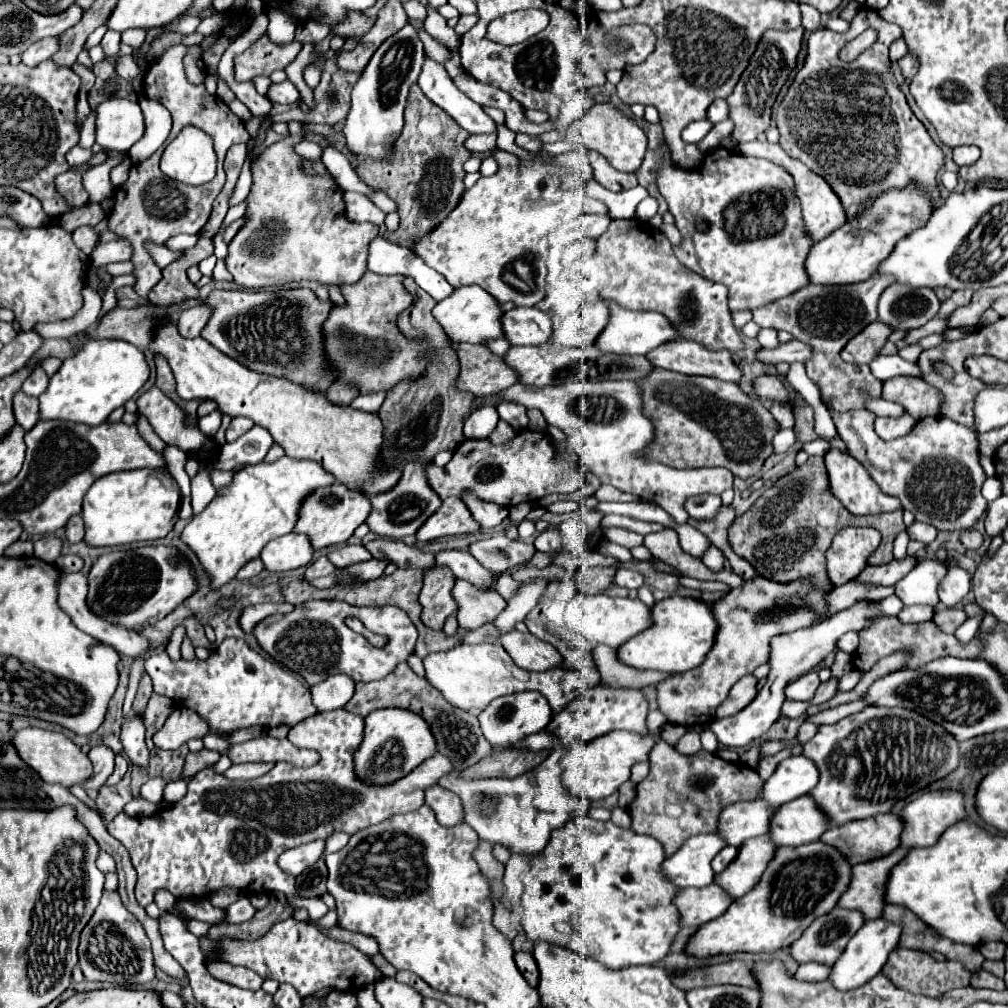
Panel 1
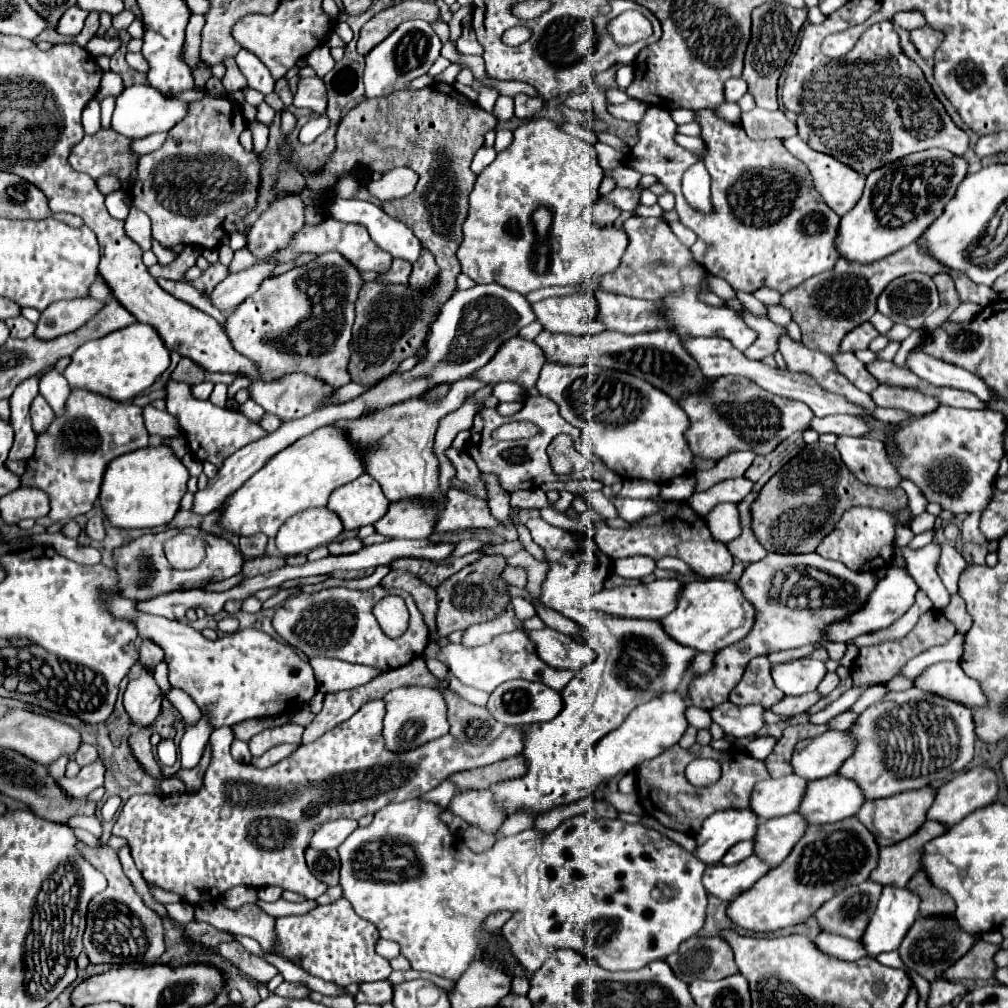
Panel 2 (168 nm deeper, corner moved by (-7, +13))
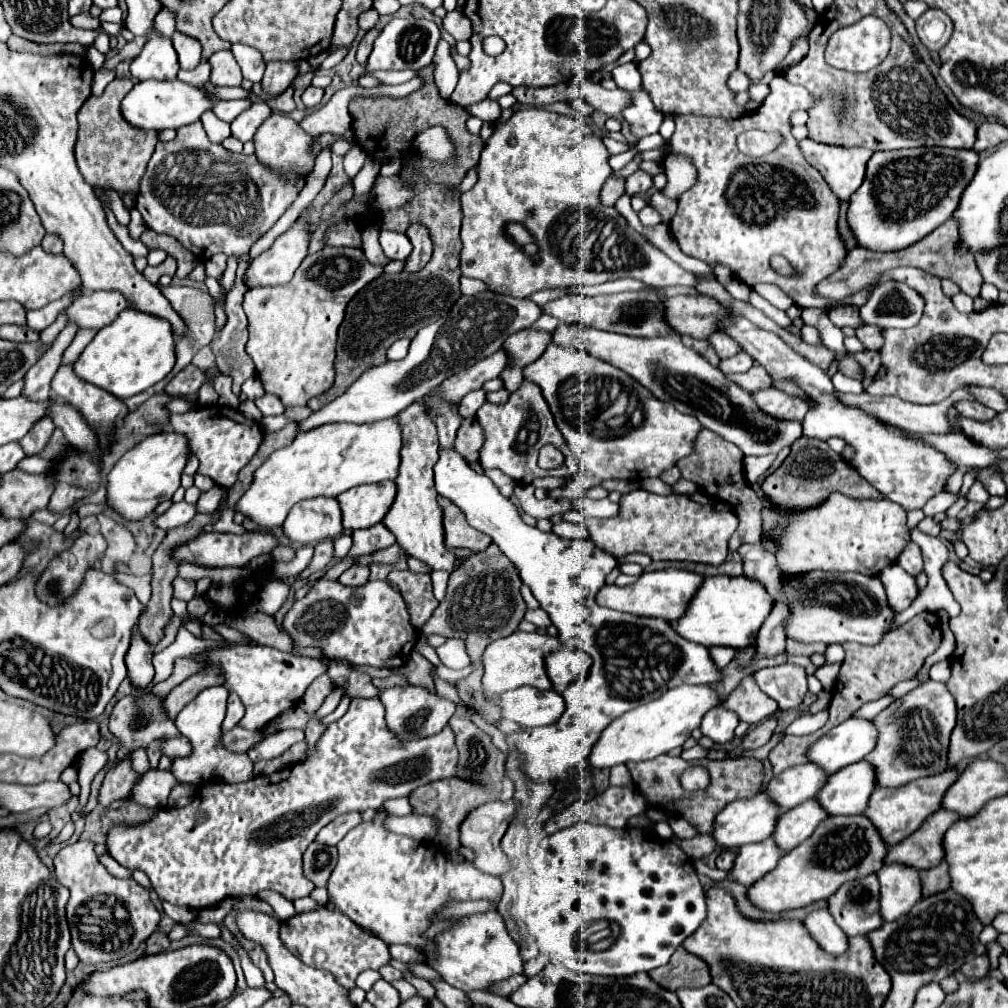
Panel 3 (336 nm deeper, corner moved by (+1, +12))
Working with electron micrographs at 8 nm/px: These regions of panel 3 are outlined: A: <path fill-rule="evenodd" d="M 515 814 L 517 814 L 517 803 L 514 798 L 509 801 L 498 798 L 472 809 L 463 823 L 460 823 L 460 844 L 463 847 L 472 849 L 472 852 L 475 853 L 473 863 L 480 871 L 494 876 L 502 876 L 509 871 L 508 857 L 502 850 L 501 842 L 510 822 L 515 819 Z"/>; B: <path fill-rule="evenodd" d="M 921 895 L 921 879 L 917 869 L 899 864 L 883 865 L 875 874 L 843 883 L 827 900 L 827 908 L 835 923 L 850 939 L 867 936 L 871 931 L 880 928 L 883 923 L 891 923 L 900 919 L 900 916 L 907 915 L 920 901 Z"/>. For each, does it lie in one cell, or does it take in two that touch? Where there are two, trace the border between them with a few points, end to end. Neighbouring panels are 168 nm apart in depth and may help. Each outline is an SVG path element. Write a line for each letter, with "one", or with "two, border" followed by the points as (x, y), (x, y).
A: one
B: two, border (875, 874), (878, 881), (879, 914), (883, 922)

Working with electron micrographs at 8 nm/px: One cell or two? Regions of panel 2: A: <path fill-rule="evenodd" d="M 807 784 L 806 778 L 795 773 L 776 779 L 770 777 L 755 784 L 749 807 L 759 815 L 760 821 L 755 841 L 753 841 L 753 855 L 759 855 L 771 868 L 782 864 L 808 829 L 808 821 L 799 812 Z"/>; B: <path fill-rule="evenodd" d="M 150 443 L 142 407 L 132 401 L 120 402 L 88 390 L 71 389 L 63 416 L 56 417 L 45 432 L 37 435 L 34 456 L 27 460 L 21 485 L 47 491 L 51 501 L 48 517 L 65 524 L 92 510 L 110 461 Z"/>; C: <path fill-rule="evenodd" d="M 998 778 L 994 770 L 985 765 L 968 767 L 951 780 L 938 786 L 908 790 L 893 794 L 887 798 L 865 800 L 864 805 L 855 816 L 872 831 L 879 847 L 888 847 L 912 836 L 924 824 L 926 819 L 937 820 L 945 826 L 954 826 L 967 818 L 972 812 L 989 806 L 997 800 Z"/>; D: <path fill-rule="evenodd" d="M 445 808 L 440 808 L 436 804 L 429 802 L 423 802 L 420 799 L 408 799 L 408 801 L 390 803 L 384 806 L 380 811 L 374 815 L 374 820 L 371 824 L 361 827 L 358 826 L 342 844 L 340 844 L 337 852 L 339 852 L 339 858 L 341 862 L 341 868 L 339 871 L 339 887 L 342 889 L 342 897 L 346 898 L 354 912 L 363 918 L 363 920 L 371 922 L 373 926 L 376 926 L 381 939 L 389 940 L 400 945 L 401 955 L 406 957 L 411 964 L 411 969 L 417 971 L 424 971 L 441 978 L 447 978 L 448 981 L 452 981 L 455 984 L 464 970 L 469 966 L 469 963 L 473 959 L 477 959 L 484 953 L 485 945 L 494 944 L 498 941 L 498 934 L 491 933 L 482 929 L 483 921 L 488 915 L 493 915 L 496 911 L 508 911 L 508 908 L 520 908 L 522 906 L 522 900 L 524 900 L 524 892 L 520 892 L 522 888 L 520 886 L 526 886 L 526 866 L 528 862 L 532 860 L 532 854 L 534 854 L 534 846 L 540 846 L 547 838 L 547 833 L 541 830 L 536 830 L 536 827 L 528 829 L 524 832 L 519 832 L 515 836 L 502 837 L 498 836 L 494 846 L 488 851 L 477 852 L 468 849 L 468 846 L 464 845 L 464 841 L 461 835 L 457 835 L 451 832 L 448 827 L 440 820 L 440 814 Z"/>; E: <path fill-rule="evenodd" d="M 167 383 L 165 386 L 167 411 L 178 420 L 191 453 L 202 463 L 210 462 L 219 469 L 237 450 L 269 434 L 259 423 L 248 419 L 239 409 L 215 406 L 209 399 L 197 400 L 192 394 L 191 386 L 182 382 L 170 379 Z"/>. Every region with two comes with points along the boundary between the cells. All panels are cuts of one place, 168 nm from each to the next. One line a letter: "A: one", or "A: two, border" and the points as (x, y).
A: two, border (798, 811), (779, 815), (760, 820)
B: one
C: two, border (937, 786), (933, 802), (926, 812), (927, 818)
D: one
E: one

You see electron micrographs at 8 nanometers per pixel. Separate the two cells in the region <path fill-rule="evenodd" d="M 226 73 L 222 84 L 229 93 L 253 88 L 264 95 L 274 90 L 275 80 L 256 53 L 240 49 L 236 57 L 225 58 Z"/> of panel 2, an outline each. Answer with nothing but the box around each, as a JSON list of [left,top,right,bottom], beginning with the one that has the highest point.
[[235,49,275,95],[222,57,248,93]]

